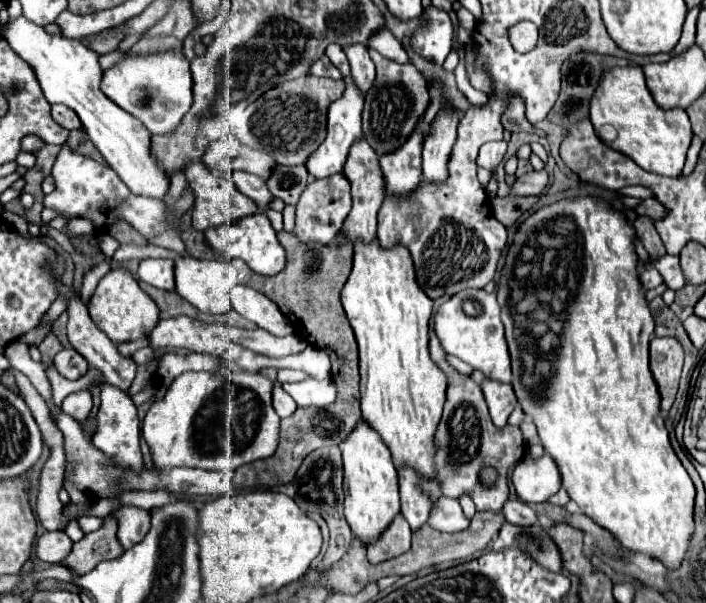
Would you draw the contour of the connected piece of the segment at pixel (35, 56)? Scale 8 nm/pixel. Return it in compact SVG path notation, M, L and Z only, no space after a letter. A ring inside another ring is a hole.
M19 15L17 19L9 19L5 23L5 27L1 31L1 39L5 39L9 43L9 47L19 57L23 57L25 63L31 65L31 69L35 71L37 81L39 81L39 85L43 89L43 95L45 95L45 99L49 103L63 103L63 105L71 107L79 115L79 119L81 119L81 123L83 123L89 139L97 147L97 151L105 157L105 161L109 163L109 167L121 177L121 181L133 193L137 193L137 195L151 195L151 197L157 197L157 199L165 197L167 187L169 187L169 179L165 177L165 173L159 169L159 165L153 159L153 153L151 153L151 133L147 131L147 127L141 121L137 121L127 111L121 111L111 99L107 99L101 93L99 83L101 83L101 77L103 77L103 69L97 63L97 53L89 51L77 39L67 39L63 35L49 35L41 25L35 25L33 21L29 21L23 15Z

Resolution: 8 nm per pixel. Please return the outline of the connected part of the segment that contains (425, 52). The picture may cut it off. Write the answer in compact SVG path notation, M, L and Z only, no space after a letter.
M429 7L423 13L425 13L425 27L413 35L411 39L413 51L441 65L451 51L453 23L445 11L439 11L435 7Z

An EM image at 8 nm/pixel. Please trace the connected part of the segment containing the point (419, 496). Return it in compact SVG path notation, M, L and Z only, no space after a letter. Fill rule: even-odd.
M403 467L399 471L399 489L401 489L401 515L407 519L411 531L421 529L429 519L429 501L425 501L425 495L417 487L419 477L413 473L413 469Z

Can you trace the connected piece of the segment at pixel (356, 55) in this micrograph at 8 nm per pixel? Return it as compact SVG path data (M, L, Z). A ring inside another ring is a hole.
M357 43L347 45L343 47L343 51L351 63L351 77L353 81L357 81L357 89L361 89L361 95L365 97L365 93L371 89L375 81L375 65L363 45L357 45Z

